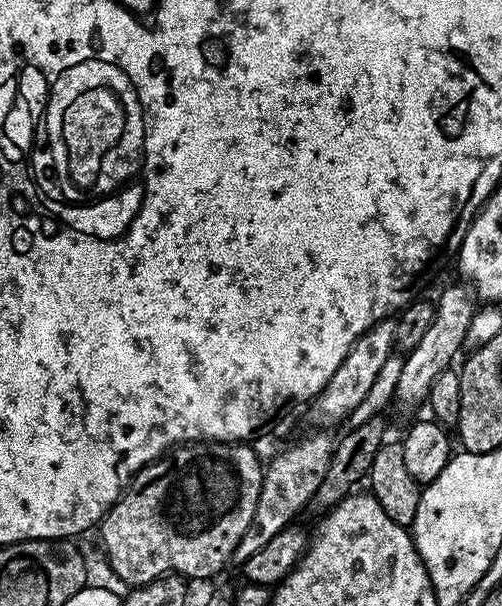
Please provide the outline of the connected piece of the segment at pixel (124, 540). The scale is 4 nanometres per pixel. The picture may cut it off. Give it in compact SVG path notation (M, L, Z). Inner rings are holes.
M196 441L186 445L179 445L170 453L150 463L147 467L142 467L135 478L127 484L119 500L107 510L107 514L99 520L97 532L99 539L103 542L103 551L107 554L107 563L111 566L111 571L123 583L128 583L128 588L144 587L146 583L152 583L154 579L162 579L165 575L178 575L191 579L207 579L210 575L215 575L228 562L232 562L237 545L241 537L245 537L245 529L249 529L249 521L253 521L253 513L257 509L257 497L261 493L263 484L264 464L259 464L259 455L253 448L247 447L246 442L242 443L213 443L210 441Z

